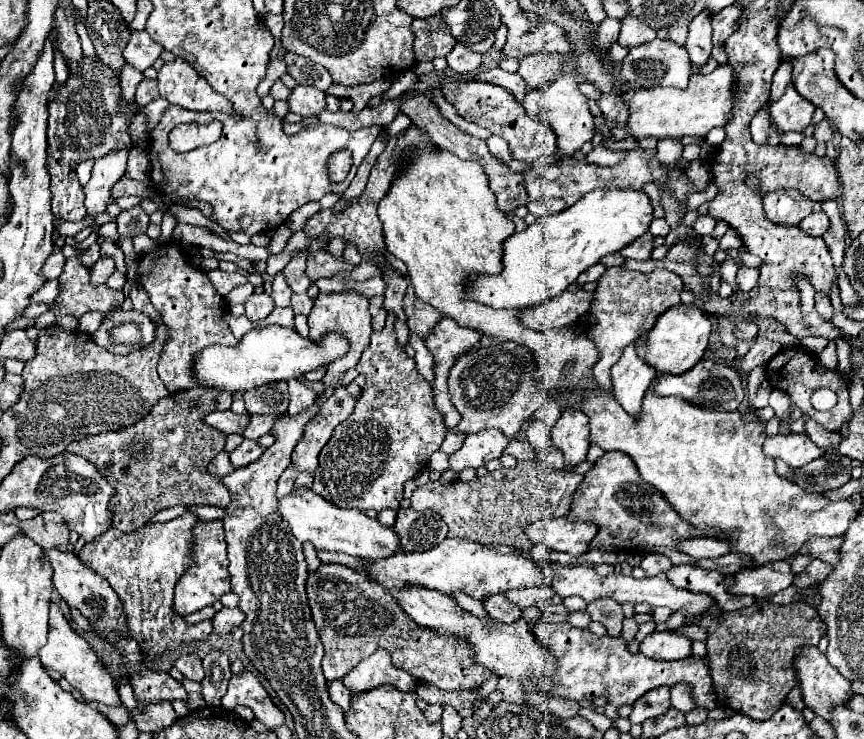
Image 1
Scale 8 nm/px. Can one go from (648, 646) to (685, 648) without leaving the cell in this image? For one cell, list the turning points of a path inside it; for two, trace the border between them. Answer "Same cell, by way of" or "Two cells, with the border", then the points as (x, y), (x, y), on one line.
Same cell, by way of (665, 638)

